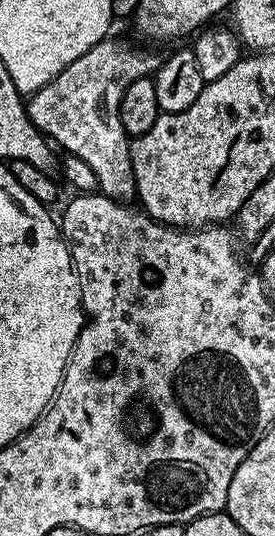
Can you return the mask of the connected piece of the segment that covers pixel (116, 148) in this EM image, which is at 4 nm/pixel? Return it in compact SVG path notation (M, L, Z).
M108 36L98 42L85 56L77 56L65 72L61 72L49 84L45 84L36 94L26 99L27 114L31 123L44 135L58 139L67 154L77 156L97 172L99 190L112 198L115 202L130 203L136 197L135 177L131 163L131 142L127 129L121 124L119 105L129 88L138 78L154 75L161 65L160 55L155 55L151 50L142 50L139 46L130 46L127 42L118 42L115 36Z

